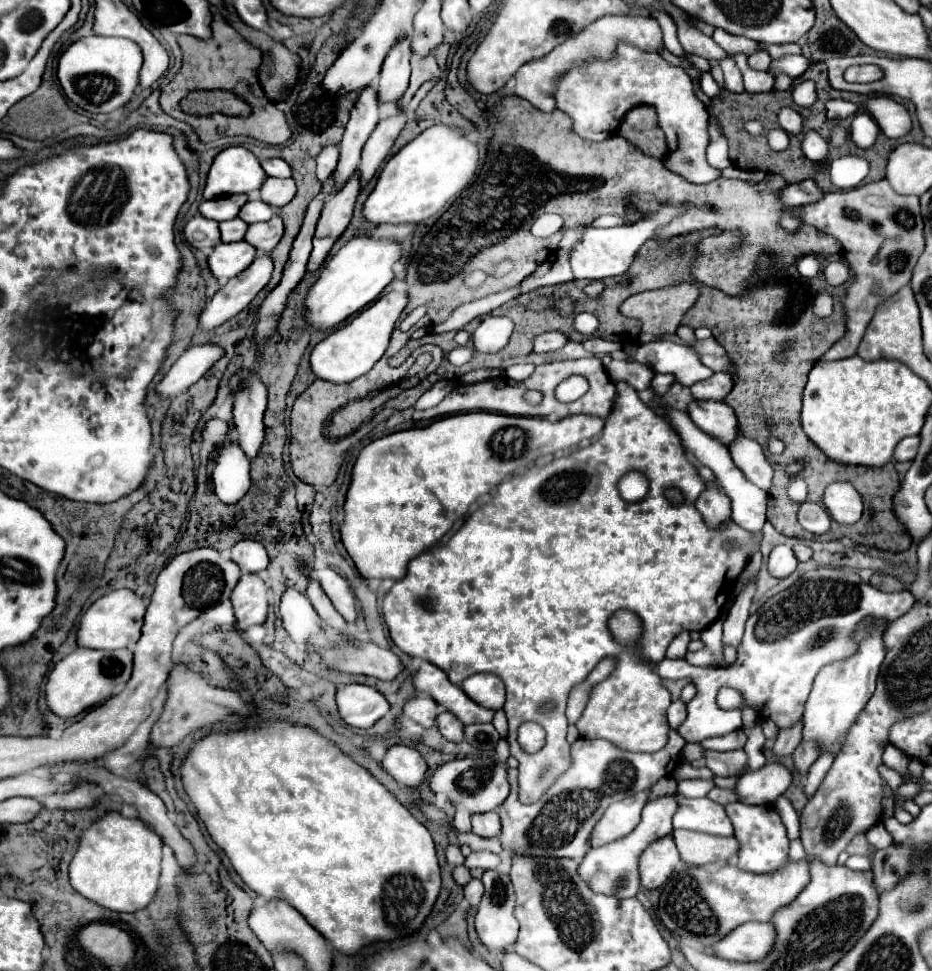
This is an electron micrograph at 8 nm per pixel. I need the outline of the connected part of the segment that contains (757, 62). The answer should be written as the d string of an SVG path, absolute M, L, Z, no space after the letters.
M761 47L761 51L757 51L755 55L749 57L749 67L755 71L769 71L769 61L771 61L769 55Z

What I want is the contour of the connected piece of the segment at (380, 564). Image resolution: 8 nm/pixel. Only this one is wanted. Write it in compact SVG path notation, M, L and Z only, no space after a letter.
M473 411L473 413L461 413L461 415L451 415L451 417L445 417L445 419L439 419L427 427L421 427L421 429L409 429L409 431L399 431L399 433L391 433L387 437L381 437L381 439L375 439L373 443L369 443L357 457L357 463L353 467L353 479L351 479L351 487L347 491L347 501L345 501L345 519L343 519L343 525L341 525L341 541L347 549L347 553L351 555L351 559L355 561L361 577L365 579L371 579L371 577L377 577L377 579L403 579L405 573L407 573L407 565L411 559L415 559L417 555L421 555L423 551L427 551L433 543L437 543L451 527L453 523L463 517L467 511L469 511L469 505L473 501L477 501L481 495L489 493L491 489L495 489L507 475L515 473L517 469L521 467L529 467L535 463L535 459L543 457L543 455L553 455L555 451L563 451L563 449L571 449L575 447L581 439L593 439L601 433L603 429L603 419L599 417L591 417L591 415L571 415L571 417L565 417L561 421L547 421L547 419L541 419L541 417L509 417L509 415L501 415L501 413L485 413L485 411Z

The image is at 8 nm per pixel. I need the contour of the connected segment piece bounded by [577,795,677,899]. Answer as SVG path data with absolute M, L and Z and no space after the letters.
M677 795L659 797L655 801L649 801L643 807L641 823L627 837L621 837L617 841L611 841L609 845L597 847L597 849L589 849L589 853L585 855L585 859L581 861L581 865L577 869L579 877L583 877L583 881L589 885L589 889L593 889L595 893L613 895L613 897L619 897L619 899L635 897L637 891L641 889L639 857L653 841L659 841L661 837L667 837L667 835L673 833L671 817L673 817L675 809L677 809Z

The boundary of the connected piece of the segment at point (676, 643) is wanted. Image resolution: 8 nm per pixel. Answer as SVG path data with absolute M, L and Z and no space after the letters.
M683 631L677 639L673 639L673 645L669 645L667 657L669 657L669 659L681 659L681 657L685 657L689 641L691 641L691 639L689 639L689 633Z

